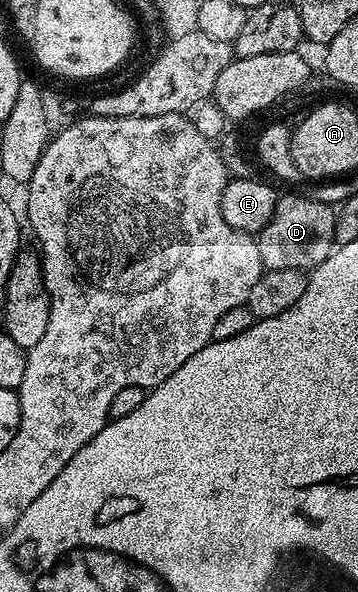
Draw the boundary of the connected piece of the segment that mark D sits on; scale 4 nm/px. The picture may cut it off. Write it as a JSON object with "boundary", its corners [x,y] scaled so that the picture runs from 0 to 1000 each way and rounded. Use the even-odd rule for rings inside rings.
{"boundary":[[[791,331],[768,340],[763,368],[718,394],[729,443],[749,459],[763,456],[866,456],[880,453],[939,417],[936,410],[939,353],[922,351],[902,338],[869,331]]]}

